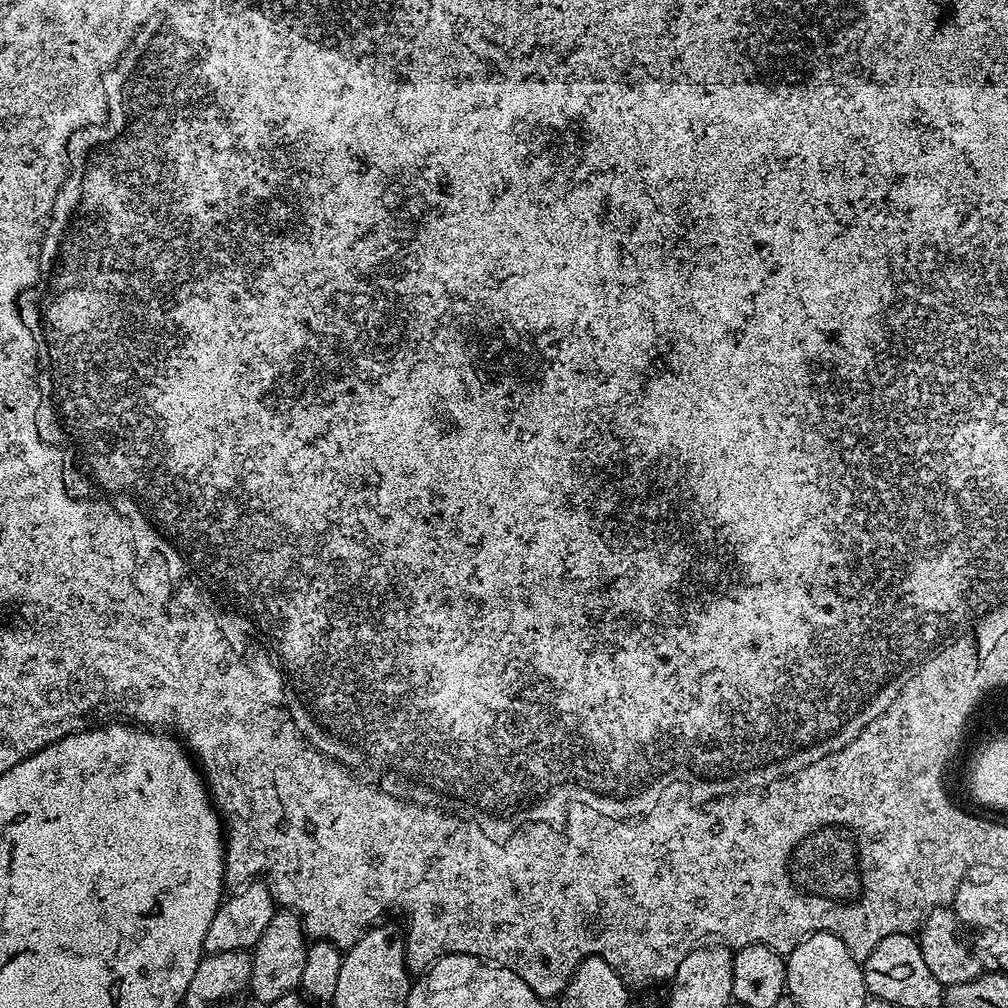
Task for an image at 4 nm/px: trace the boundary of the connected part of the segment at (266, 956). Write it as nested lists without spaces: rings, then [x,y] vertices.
[[[277,910],[270,918],[266,930],[262,930],[262,938],[250,950],[252,958],[252,977],[248,987],[251,999],[257,1000],[260,1006],[267,1006],[270,1002],[278,1002],[278,998],[293,995],[300,988],[302,970],[306,970],[306,954],[308,953],[309,941],[306,939],[304,923],[295,912]]]

